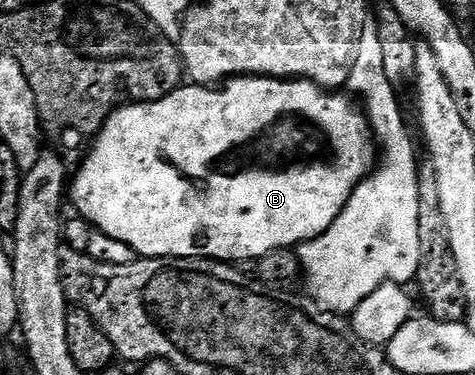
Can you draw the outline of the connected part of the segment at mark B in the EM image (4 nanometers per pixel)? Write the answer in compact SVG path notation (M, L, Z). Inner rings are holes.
M240 75L233 79L227 79L221 86L183 85L178 90L173 91L171 95L164 96L163 99L157 99L151 103L131 103L127 106L119 107L117 111L112 112L102 127L102 130L98 132L96 138L93 140L93 143L95 142L94 148L92 148L92 143L92 146L89 148L89 151L91 150L90 156L83 161L82 168L78 171L78 176L75 179L73 176L72 186L69 188L68 195L71 200L74 198L74 207L78 210L75 212L81 218L97 228L101 234L112 237L121 243L128 244L133 249L135 256L145 257L147 259L216 259L231 265L238 265L241 259L257 261L257 259L264 257L268 253L297 248L298 244L306 243L308 240L315 239L324 234L332 225L332 221L336 221L336 217L340 217L344 205L348 205L352 193L362 184L362 180L366 178L368 174L368 166L366 167L366 135L368 139L368 124L363 112L355 104L354 107L342 96L342 93L331 93L329 90L316 86L315 83L309 83L306 79L271 79L264 75Z

